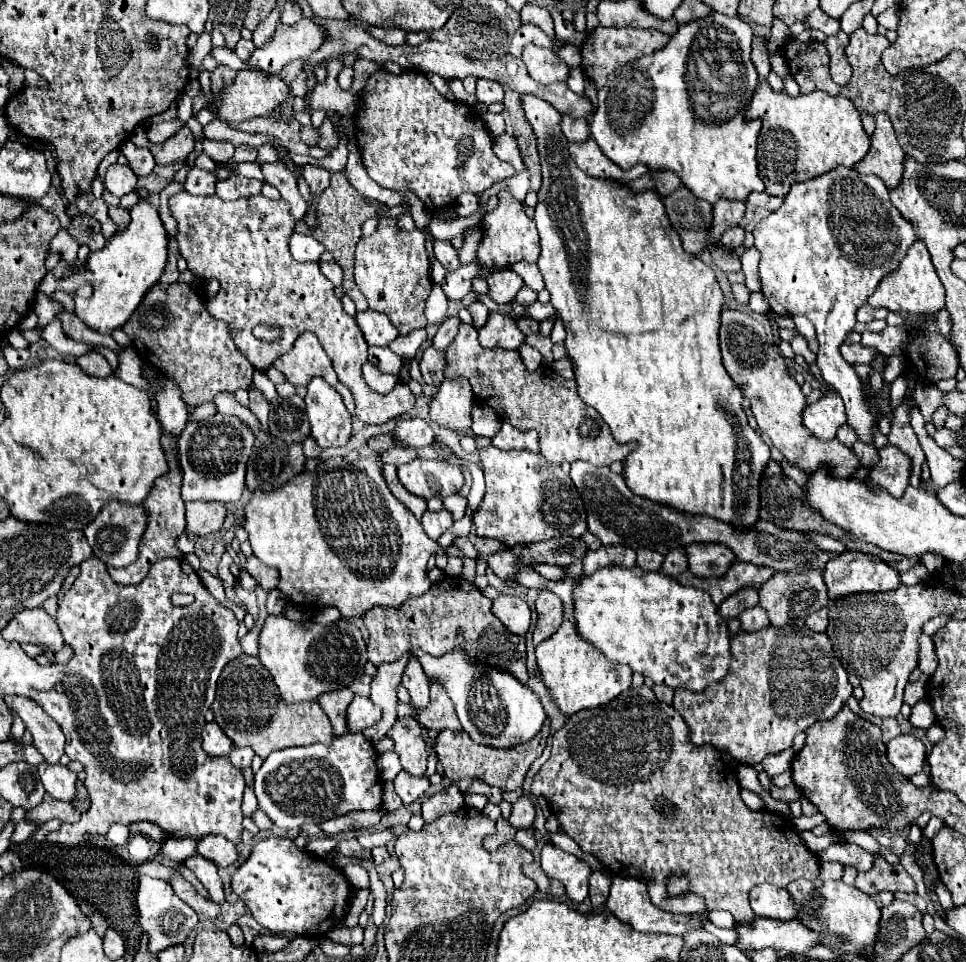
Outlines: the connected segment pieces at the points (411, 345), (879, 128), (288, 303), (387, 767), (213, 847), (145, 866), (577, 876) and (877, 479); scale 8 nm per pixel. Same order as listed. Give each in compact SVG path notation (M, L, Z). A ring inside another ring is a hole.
M414 329L412 333L400 335L400 339L394 339L394 341L388 345L388 349L390 349L392 353L400 355L400 357L408 357L408 359L410 359L410 357L416 355L416 351L420 349L420 345L422 345L426 339L428 339L426 329Z
M880 113L874 115L876 119L876 131L872 135L872 145L866 157L856 163L856 171L860 175L876 175L884 181L888 189L896 187L902 177L902 159L904 151L898 145L898 139L892 131L892 123L888 115Z
M180 191L168 199L168 207L178 223L176 241L180 255L188 261L188 269L201 279L220 281L218 295L208 299L210 315L232 327L236 347L256 369L268 369L280 355L292 349L302 331L312 331L328 353L338 379L350 387L356 399L356 419L382 425L414 407L414 393L406 383L396 383L394 391L386 395L366 385L362 377L362 365L368 359L366 341L354 317L344 313L340 299L334 295L334 285L320 273L318 263L298 263L290 255L288 241L297 222L286 209L288 203L284 199L274 201L254 195L252 199L222 201L218 195L196 197ZM256 325L280 327L282 335L276 341L256 339L252 335Z
M386 751L378 755L378 771L382 781L392 781L400 771L400 759L394 751Z
M208 835L196 843L196 853L214 861L218 867L232 867L238 861L238 851L234 843L220 835Z
M148 861L148 863L142 863L142 865L140 865L140 873L142 873L142 875L156 877L156 879L164 881L169 881L173 872L184 875L184 879L190 881L190 883L198 889L200 895L204 895L204 897L208 895L206 887L204 887L204 885L202 885L194 875L192 875L192 871L188 871L188 867L182 867L182 865L178 865L178 863L174 863L173 861L166 861L165 863L160 861Z
M546 843L542 847L542 869L548 877L564 883L566 893L574 903L588 897L588 877L592 869L586 861Z
M888 443L880 449L880 463L870 471L866 481L886 489L892 497L902 497L910 485L912 459L902 453L896 445Z

